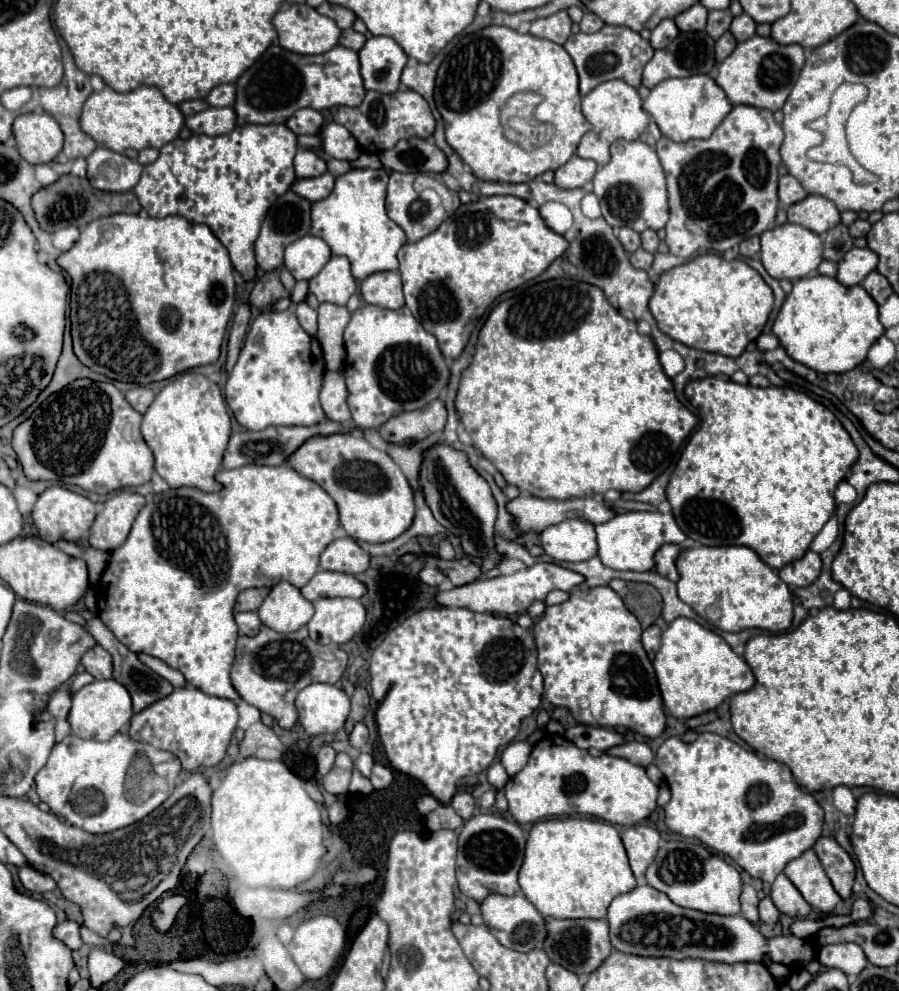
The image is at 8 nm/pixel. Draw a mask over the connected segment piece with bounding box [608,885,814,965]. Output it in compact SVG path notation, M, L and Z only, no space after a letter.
M650 885L636 887L624 895L618 895L608 907L610 923L610 943L614 949L632 955L648 957L672 957L672 959L706 959L722 963L738 961L756 961L762 963L762 957L768 953L772 961L784 965L806 965L814 959L814 949L808 941L794 935L780 937L762 937L748 919L742 915L708 915L694 909L684 909L668 899L666 893L652 889Z

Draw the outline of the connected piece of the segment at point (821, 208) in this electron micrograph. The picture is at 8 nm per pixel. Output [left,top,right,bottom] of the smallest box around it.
[788,195,840,235]

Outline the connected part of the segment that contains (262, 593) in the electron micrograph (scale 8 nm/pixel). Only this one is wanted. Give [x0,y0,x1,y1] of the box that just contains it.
[234,587,268,611]

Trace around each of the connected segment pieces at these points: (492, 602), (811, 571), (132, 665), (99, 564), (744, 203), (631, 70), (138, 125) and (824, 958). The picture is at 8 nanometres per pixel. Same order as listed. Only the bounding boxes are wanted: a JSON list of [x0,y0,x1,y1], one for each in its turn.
[[436,563,584,615],[778,551,822,589],[84,591,174,713],[58,541,110,585],[656,105,784,257],[564,25,652,95],[80,87,184,153],[818,943,868,975]]

